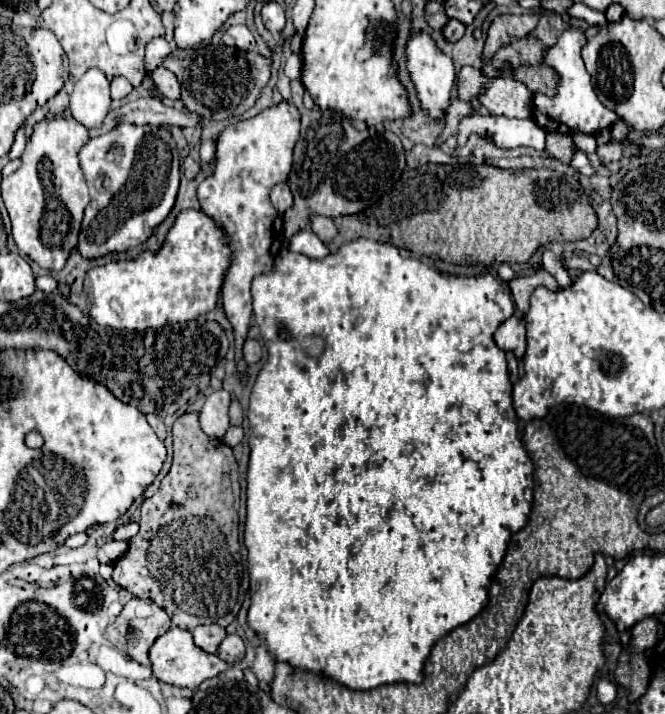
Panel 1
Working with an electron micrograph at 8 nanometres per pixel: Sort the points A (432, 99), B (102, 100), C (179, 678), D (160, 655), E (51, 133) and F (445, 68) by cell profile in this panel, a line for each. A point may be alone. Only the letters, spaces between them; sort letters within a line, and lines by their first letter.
A F
B
C D
E

